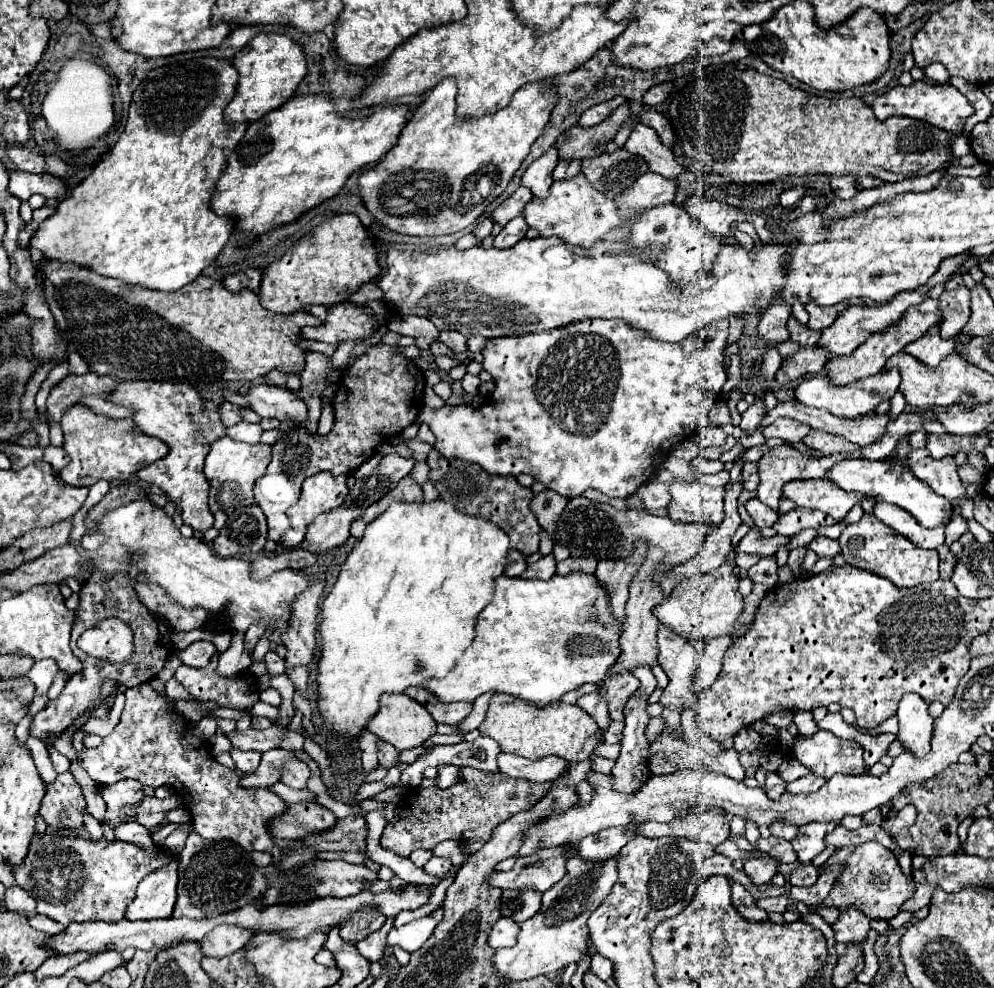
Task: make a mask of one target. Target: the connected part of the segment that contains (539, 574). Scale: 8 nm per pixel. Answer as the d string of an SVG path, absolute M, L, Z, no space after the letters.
M546 555L546 557L540 557L536 563L528 565L522 577L524 579L550 579L554 573L556 573L554 555Z

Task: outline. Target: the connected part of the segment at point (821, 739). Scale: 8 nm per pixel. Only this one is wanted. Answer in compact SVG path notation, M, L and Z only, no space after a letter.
M818 731L814 737L796 737L794 757L814 775L830 779L834 773L866 773L862 747L856 741L844 741L830 731Z

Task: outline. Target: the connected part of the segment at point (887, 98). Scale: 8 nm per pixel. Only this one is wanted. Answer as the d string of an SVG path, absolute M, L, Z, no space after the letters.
M916 81L910 87L902 87L896 85L894 89L890 89L888 93L880 95L874 99L872 109L876 113L876 117L880 121L894 117L894 115L904 115L904 117L912 117L912 119L922 119L928 121L934 127L946 129L959 135L952 144L952 152L956 158L961 158L971 152L970 141L967 137L961 136L964 121L974 115L974 107L970 105L970 101L952 85L934 85L934 83L926 83L926 81Z

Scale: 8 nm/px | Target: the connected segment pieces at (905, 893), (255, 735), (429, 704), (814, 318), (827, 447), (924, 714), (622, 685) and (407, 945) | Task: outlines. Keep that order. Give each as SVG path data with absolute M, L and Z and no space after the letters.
M874 841L862 843L854 849L840 849L828 859L826 865L842 863L842 861L846 861L846 871L836 879L824 905L834 905L842 911L846 905L850 905L850 901L854 901L854 905L868 917L872 917L872 919L878 917L878 919L890 921L892 917L898 915L900 907L914 895L916 885L914 885L912 877L900 869L898 859L894 857L894 853L890 849L886 849Z
M272 725L266 731L256 731L256 729L246 729L246 731L232 731L226 735L232 743L234 749L242 751L258 751L266 753L270 749L276 749L284 737L284 729Z
M410 687L404 693L424 705L436 723L458 725L472 711L472 703L442 703L432 691L422 687Z
M838 303L838 305L832 305L832 307L820 307L820 305L808 305L806 311L810 315L810 321L808 321L808 327L810 329L824 329L828 327L836 317L838 313L844 309L844 303Z
M810 431L802 443L810 449L816 449L824 455L830 455L830 453L844 453L844 451L856 451L858 447L852 445L850 441L846 441L844 437L834 437L830 433L818 433L818 431Z
M908 693L898 705L898 741L914 757L922 757L930 751L932 737L932 717L928 715L928 705L916 695Z
M628 673L618 675L614 679L612 677L604 679L602 687L598 689L598 695L602 699L606 699L612 721L622 721L624 705L630 699L630 695L638 689L638 685L640 685L640 681L634 675L628 675Z
M422 917L404 927L390 929L388 945L400 945L408 953L414 953L416 949L420 949L424 945L424 941L430 937L434 927L436 927L436 921L432 917Z

